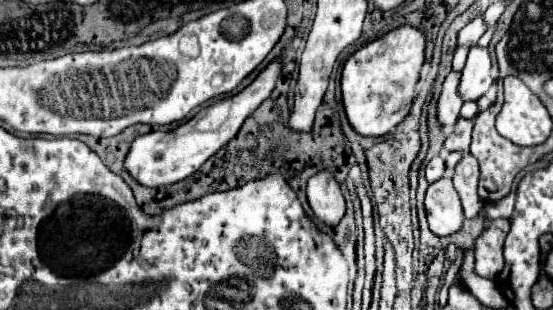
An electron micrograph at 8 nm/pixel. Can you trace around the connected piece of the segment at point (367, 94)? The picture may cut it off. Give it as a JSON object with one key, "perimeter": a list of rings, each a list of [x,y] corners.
{"perimeter":[[[398,27],[364,45],[348,57],[342,69],[342,105],[352,129],[362,137],[386,137],[410,111],[414,87],[424,63],[424,35],[410,27]]]}

